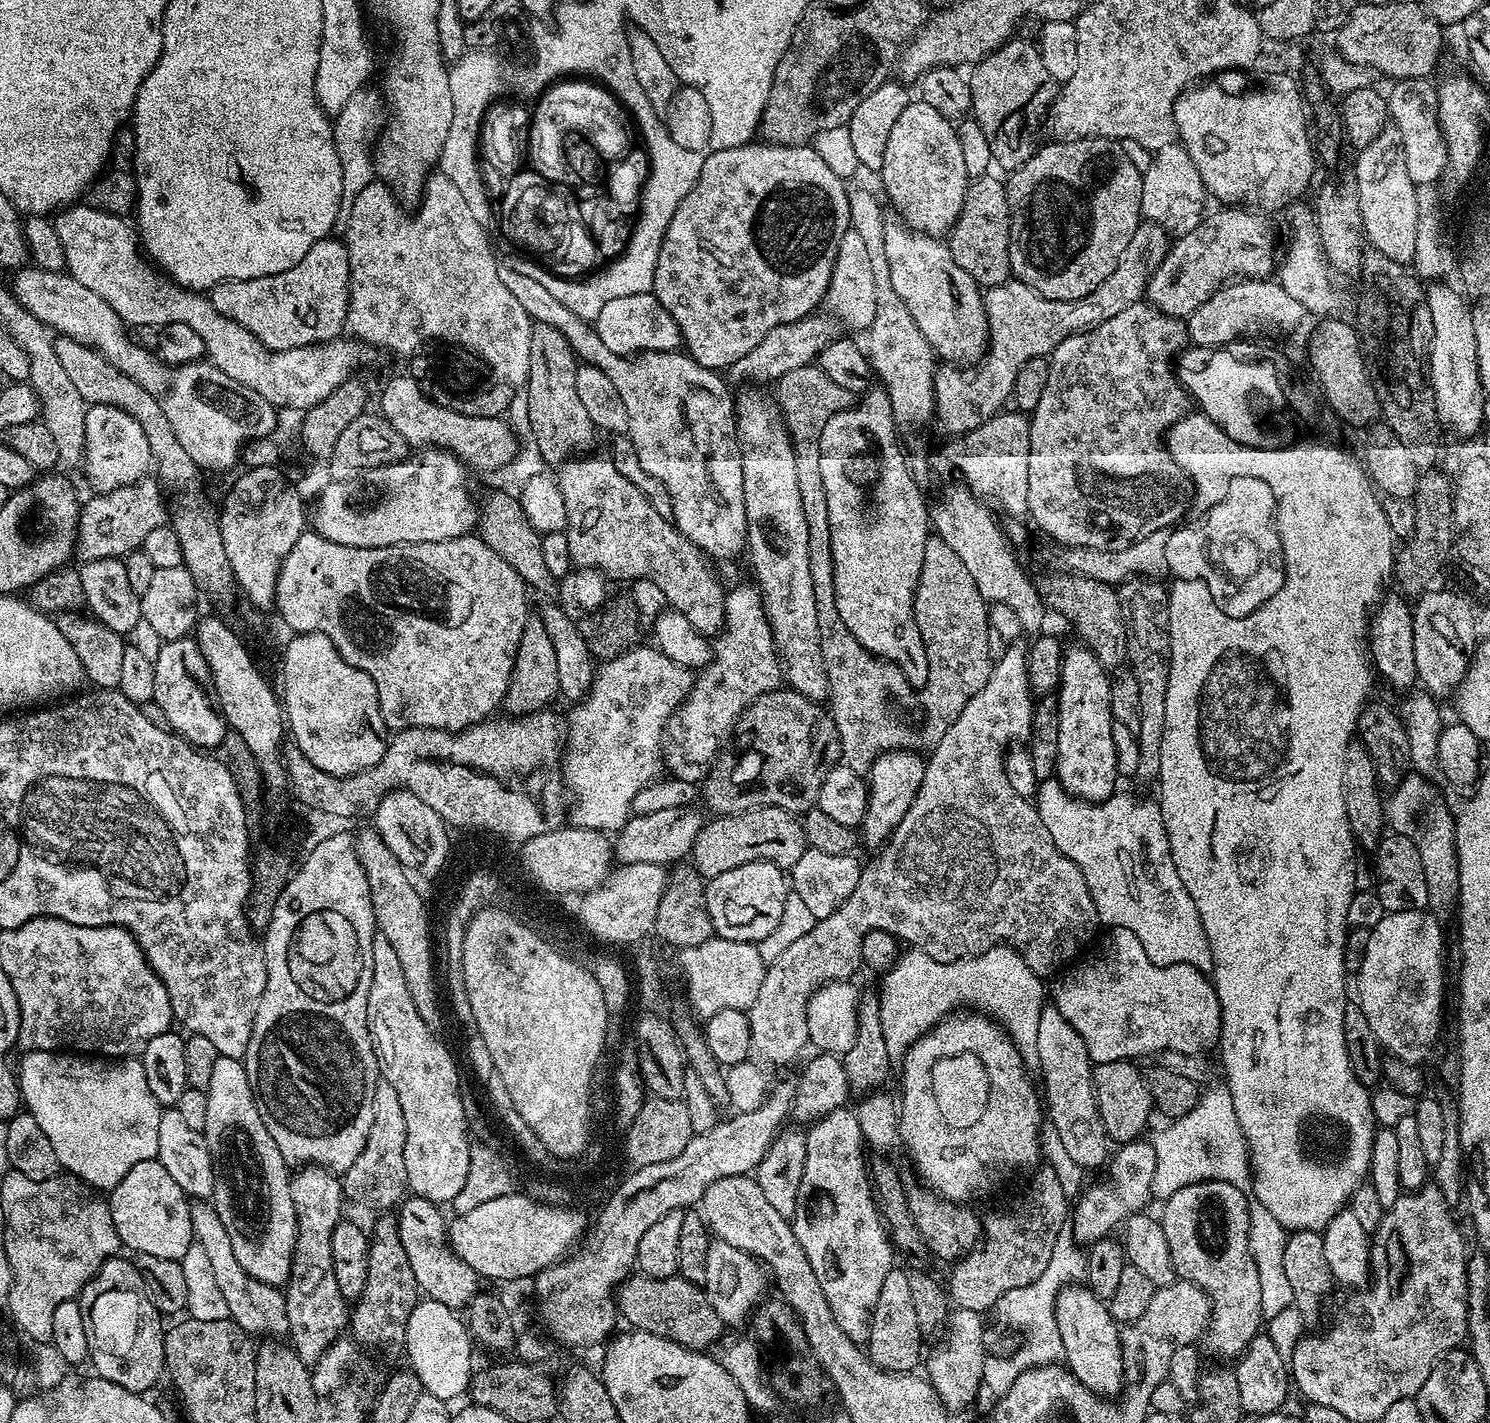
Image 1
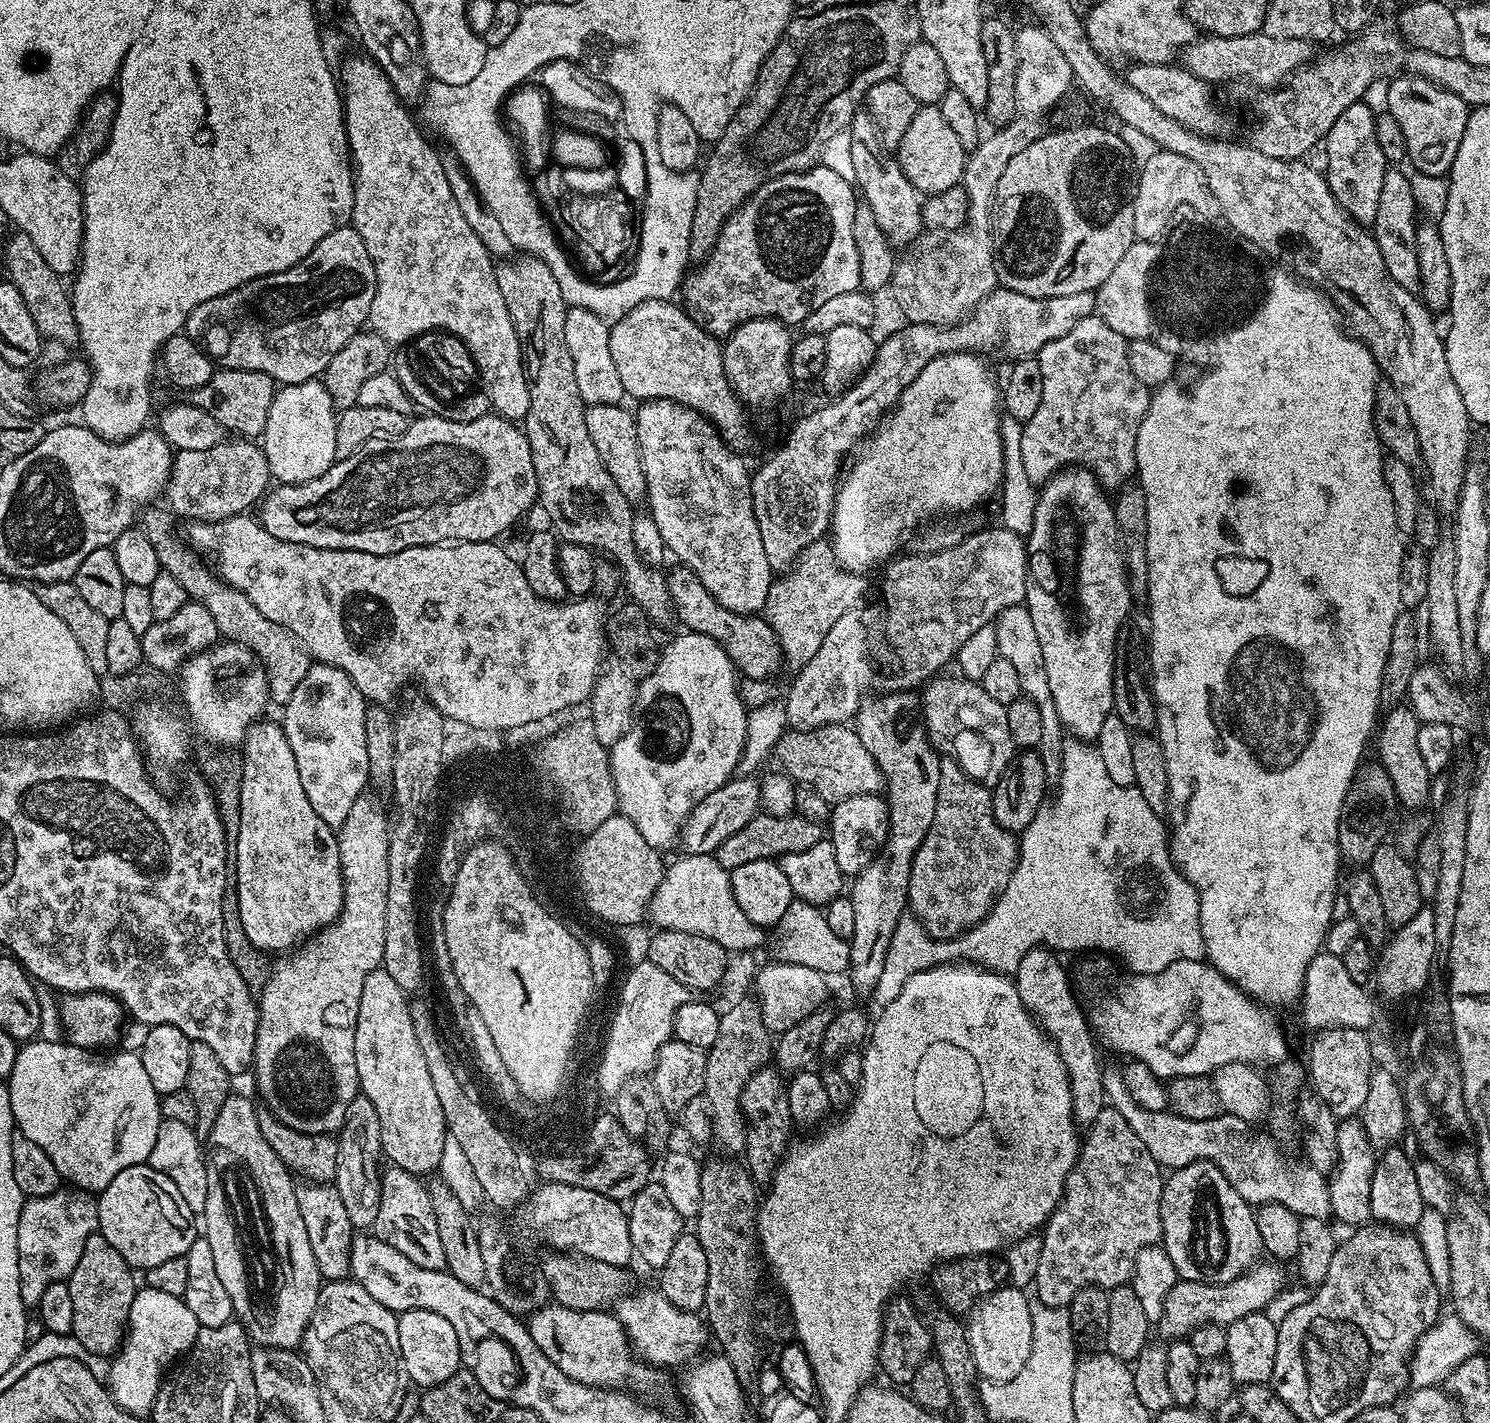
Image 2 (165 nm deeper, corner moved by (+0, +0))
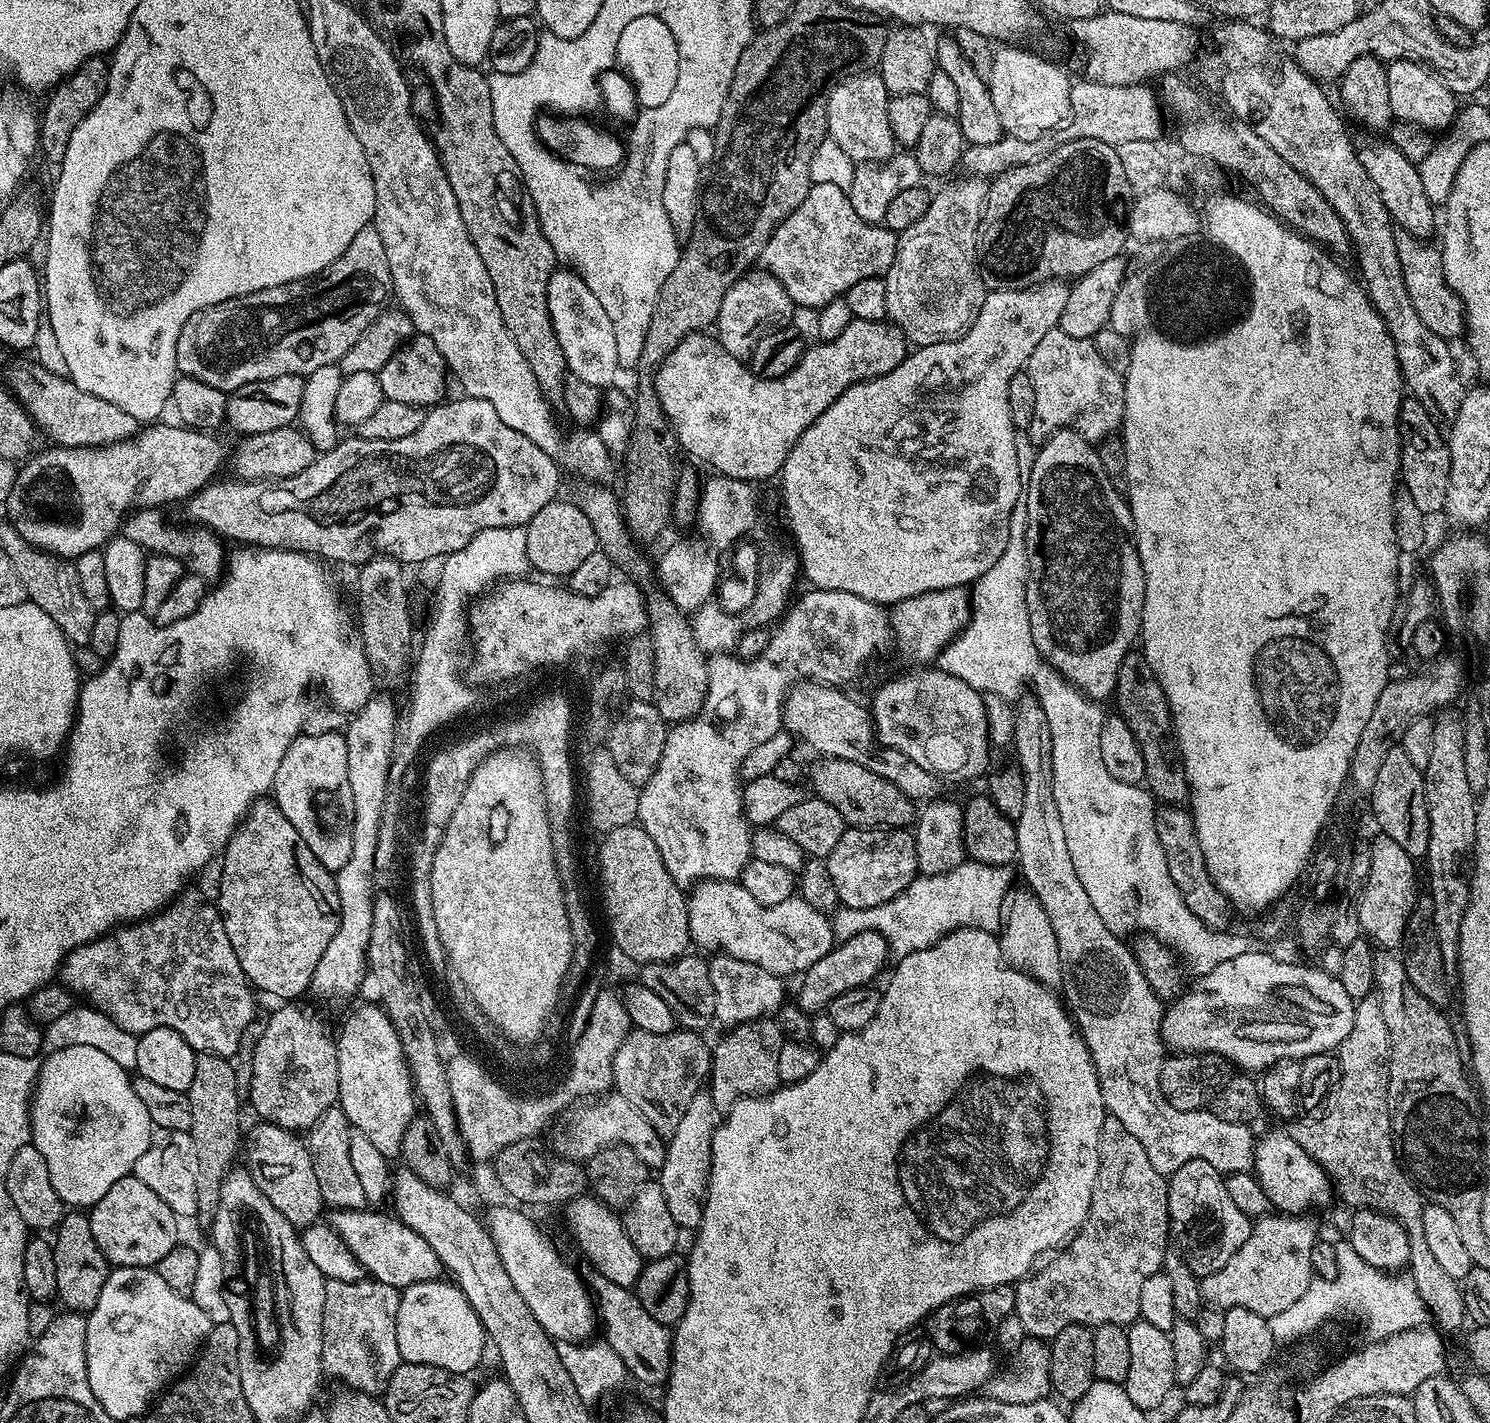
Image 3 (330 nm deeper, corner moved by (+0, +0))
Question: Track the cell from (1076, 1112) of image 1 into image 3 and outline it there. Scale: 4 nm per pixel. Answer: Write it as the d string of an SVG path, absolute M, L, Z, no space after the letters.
M1013 886L1004 893L998 939L1000 954L1007 967L1025 972L1039 984L1053 990L1061 987L1062 958L1058 958L1058 938L1054 938L1050 918L1046 918L1046 910L1042 910L1042 902L1038 902L1038 898L1027 887Z

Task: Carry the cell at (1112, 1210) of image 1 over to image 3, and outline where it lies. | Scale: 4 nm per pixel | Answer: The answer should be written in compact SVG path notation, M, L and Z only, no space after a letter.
M1105 1115L1100 1135L1098 1178L1094 1182L1094 1194L1090 1198L1090 1210L1084 1219L1084 1225L1067 1241L1063 1250L1051 1257L1053 1260L1044 1269L1041 1267L1033 1271L1015 1285L1014 1315L1029 1337L1045 1342L1051 1341L1058 1330L1071 1324L1134 1324L1140 1319L1138 1301L1142 1295L1142 1282L1163 1269L1164 1258L1169 1252L1168 1181L1165 1173L1150 1166L1150 1158L1146 1158L1142 1142L1138 1142L1138 1138L1134 1138L1134 1134L1130 1134L1130 1130L1126 1130L1126 1126L1118 1122L1118 1118Z

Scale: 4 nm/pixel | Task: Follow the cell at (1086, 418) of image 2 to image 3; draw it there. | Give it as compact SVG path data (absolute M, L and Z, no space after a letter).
M1059 326L1052 329L1034 346L1034 354L1030 354L1026 371L1030 378L1030 386L1034 386L1034 418L1026 429L1033 444L1039 446L1048 439L1052 433L1060 428L1069 428L1082 438L1099 442L1106 437L1121 431L1124 423L1124 378L1123 375L1110 366L1094 350L1091 340L1082 338L1070 338Z

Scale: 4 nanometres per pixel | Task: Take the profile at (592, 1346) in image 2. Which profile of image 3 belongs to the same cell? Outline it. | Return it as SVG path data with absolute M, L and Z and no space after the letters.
M333 1209L327 1217L329 1227L333 1228L342 1238L344 1245L347 1246L355 1258L363 1266L364 1270L373 1278L384 1285L394 1286L398 1290L403 1290L423 1281L436 1280L441 1277L444 1267L434 1250L429 1246L424 1238L417 1231L412 1230L400 1218L394 1214L384 1214L382 1210L354 1210Z

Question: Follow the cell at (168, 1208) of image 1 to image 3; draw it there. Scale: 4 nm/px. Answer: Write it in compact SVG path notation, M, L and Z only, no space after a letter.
M131 1174L114 1182L105 1196L92 1205L87 1218L90 1234L94 1234L94 1242L98 1242L98 1250L102 1250L109 1265L118 1268L155 1268L170 1250L178 1246L178 1217L162 1198L158 1198L158 1194L154 1194L154 1190L150 1190L150 1186L146 1186L146 1182Z

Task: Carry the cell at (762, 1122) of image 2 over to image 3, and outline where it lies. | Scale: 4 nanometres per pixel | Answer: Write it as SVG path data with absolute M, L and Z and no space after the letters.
M775 1018L751 1020L729 1027L728 1032L712 1048L711 1079L724 1080L720 1096L725 1102L745 1096L766 1096L781 1087L778 1078L778 1050L786 1043L779 1022Z

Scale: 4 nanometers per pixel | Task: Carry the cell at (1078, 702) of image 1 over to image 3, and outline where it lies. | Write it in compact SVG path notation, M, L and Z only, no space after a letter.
M1060 428L1039 445L1036 459L1032 461L1032 469L1028 472L1028 482L1022 499L1026 506L1026 562L1028 563L1028 579L1024 581L1024 589L1034 646L1044 661L1055 672L1062 673L1077 690L1089 696L1091 700L1104 702L1107 696L1109 699L1115 693L1122 658L1126 658L1126 654L1133 651L1137 643L1142 618L1142 602L1146 598L1146 582L1142 574L1142 562L1138 558L1132 531L1132 512L1128 508L1127 499L1122 495L1121 489L1116 488L1114 482L1110 482L1110 478L1106 478L1106 470L1102 470L1102 462L1098 462L1093 441L1082 438L1082 434L1069 428Z

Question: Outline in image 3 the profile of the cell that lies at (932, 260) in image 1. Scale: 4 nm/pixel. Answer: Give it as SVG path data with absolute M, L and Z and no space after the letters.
M861 72L859 76L850 76L840 81L828 94L828 136L846 150L846 154L856 164L878 164L888 160L898 150L894 130L890 130L890 114L888 102L890 93L882 82L882 78L875 72Z

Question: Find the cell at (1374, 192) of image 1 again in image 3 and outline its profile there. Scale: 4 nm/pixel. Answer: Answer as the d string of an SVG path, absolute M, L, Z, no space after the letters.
M1397 228L1394 234L1394 246L1398 249L1398 262L1402 262L1406 294L1410 294L1414 310L1418 310L1418 318L1422 318L1422 322L1426 322L1426 326L1430 326L1434 334L1446 341L1455 341L1455 336L1463 337L1466 332L1464 307L1458 294L1454 294L1454 290L1446 282L1439 247L1428 240L1417 240L1401 228Z

